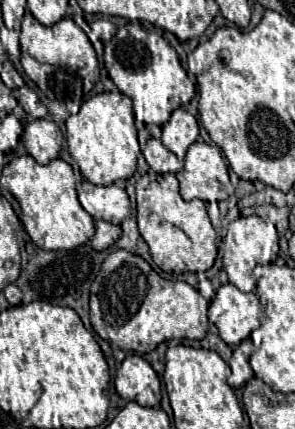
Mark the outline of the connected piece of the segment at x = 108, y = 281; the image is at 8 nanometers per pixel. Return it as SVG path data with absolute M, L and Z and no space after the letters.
M113 250L93 280L89 318L93 330L109 344L147 354L165 340L203 340L209 330L207 306L209 302L187 282L165 280L139 254Z

